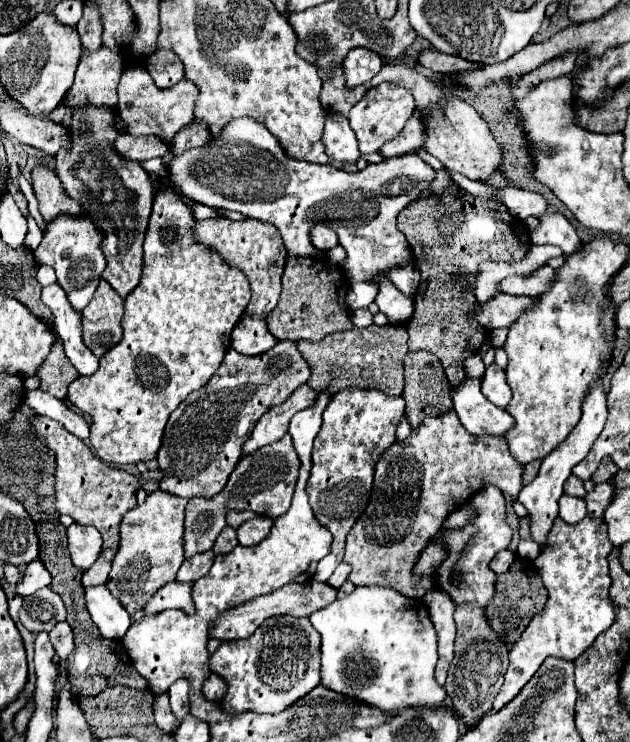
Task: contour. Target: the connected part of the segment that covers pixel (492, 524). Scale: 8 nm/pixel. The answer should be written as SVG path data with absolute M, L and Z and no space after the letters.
M484 486L470 498L470 504L472 508L476 508L478 514L466 528L444 534L444 542L448 544L448 558L436 570L434 584L442 592L450 594L456 604L476 602L480 606L486 606L488 600L494 596L494 582L496 582L496 574L488 568L488 564L492 556L496 556L496 552L508 548L514 532L506 524L504 496L496 486Z

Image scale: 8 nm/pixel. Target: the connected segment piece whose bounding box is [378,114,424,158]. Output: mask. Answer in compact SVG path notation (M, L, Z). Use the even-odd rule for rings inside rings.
M414 114L404 126L404 130L400 132L400 136L388 140L378 152L384 158L402 156L402 154L416 152L418 148L422 148L422 142L424 142L424 120L420 118L420 114Z

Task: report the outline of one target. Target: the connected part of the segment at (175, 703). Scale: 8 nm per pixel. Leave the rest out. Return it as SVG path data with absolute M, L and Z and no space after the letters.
M184 678L176 680L176 682L170 686L168 696L170 696L172 714L176 716L176 722L182 724L182 720L184 720L186 714L188 714L188 680L184 680Z

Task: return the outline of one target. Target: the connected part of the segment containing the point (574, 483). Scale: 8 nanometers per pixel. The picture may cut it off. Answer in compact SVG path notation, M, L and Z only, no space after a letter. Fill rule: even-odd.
M574 474L564 482L564 494L568 494L568 496L584 496L584 486L582 486L582 480L580 478L576 478Z

